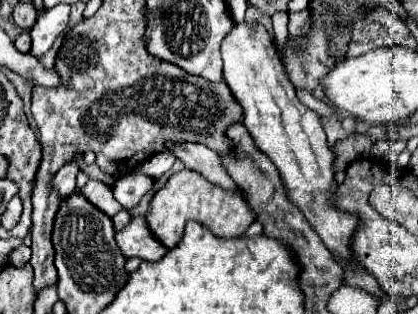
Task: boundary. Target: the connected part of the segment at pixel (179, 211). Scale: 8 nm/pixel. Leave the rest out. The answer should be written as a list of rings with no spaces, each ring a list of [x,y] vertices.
[[[182,169],[174,173],[168,179],[168,183],[154,195],[154,199],[150,201],[150,209],[146,213],[146,221],[152,233],[168,249],[180,243],[188,221],[198,221],[198,223],[208,225],[210,231],[218,237],[240,237],[254,219],[256,219],[256,213],[248,207],[244,193],[240,193],[240,189],[230,193],[230,189],[210,185],[208,181],[204,181],[200,173],[194,173],[190,169]]]

